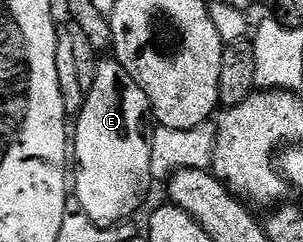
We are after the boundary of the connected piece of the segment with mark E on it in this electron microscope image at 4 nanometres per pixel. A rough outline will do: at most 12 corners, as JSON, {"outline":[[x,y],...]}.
{"outline":[[99,60],[76,114],[72,193],[121,225],[150,189],[150,100]]}

